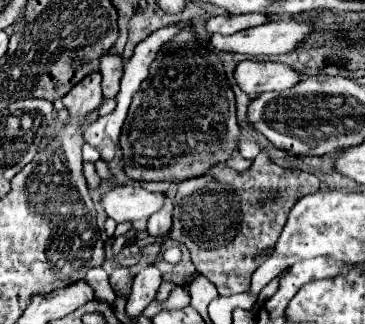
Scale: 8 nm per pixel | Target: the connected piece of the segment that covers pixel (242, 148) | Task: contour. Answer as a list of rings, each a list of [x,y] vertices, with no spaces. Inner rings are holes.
[[[238,139],[238,147],[236,149],[240,151],[240,155],[244,159],[254,159],[260,153],[260,149],[258,149],[258,145],[254,141],[244,141],[244,139]]]

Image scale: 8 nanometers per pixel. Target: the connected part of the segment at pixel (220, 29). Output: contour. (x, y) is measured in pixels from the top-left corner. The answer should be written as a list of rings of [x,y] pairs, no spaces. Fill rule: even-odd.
[[[246,13],[246,15],[218,15],[208,19],[206,27],[210,33],[220,33],[220,35],[232,35],[238,31],[244,31],[248,27],[258,27],[270,21],[270,15],[260,15],[260,13]]]

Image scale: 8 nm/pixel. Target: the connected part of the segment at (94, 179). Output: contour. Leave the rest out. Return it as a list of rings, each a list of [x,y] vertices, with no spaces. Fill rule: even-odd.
[[[84,163],[84,177],[86,177],[86,181],[88,181],[88,187],[90,187],[90,189],[96,189],[96,187],[98,187],[100,177],[98,177],[98,173],[96,173],[94,163]]]

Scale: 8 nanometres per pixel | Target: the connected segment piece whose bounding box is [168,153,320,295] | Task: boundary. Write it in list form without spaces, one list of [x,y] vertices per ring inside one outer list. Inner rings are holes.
[[[264,153],[244,173],[228,167],[212,167],[200,177],[178,183],[168,237],[188,245],[192,263],[216,285],[220,295],[244,293],[250,289],[252,271],[258,267],[254,257],[276,245],[294,203],[318,189],[318,177],[278,167]]]

